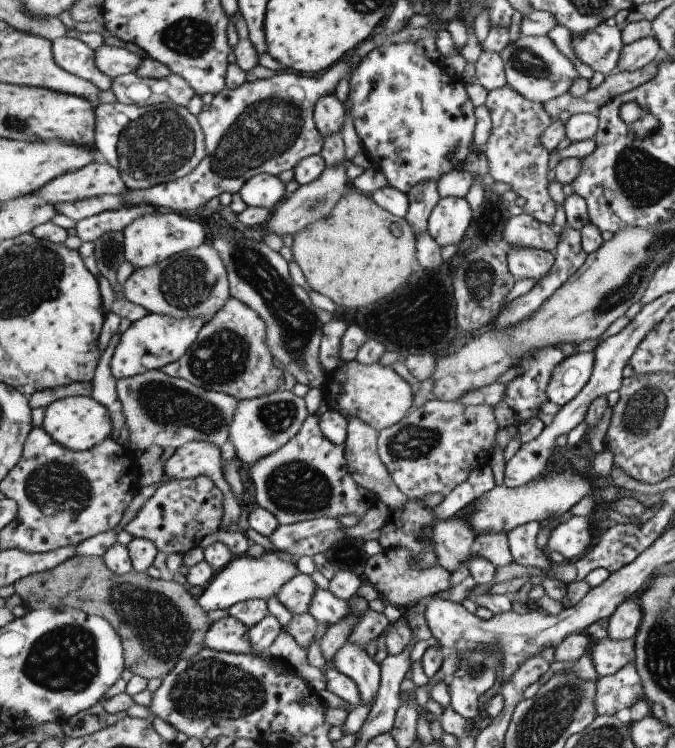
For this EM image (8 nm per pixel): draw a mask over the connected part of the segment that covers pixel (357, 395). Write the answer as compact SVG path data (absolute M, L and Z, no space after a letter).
M357 359L328 368L326 383L321 389L329 409L339 411L347 417L358 416L378 431L402 421L411 410L415 398L411 383L397 374L391 366L383 363L366 365Z

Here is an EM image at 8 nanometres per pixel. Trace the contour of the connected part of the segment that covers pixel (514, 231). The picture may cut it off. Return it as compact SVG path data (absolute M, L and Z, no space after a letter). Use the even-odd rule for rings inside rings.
M525 212L507 220L503 239L509 248L517 245L556 252L560 245L560 233L556 233L550 224L541 222Z

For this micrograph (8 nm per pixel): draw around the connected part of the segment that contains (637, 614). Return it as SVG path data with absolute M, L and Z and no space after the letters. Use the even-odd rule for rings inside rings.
M631 596L624 600L613 616L609 616L606 632L609 638L616 641L635 639L639 632L642 610Z

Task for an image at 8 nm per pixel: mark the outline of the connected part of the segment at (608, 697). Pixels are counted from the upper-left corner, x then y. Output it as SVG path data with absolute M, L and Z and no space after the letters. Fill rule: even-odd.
M635 662L608 677L600 677L596 694L599 715L614 715L644 699L644 686Z

